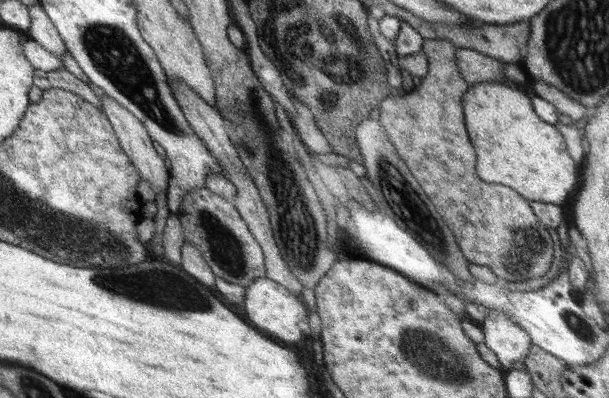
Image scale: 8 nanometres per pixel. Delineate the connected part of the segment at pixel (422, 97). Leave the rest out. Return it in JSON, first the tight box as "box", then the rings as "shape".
{"box":[378,39,554,281],"shape":[[[424,39],[422,51],[428,57],[428,72],[421,77],[421,84],[412,92],[404,96],[384,98],[380,103],[380,117],[378,120],[385,125],[393,145],[409,167],[409,171],[418,178],[418,184],[430,196],[433,204],[438,208],[446,224],[454,228],[454,236],[458,236],[458,244],[462,244],[462,252],[470,256],[470,263],[486,266],[494,272],[500,281],[537,279],[546,276],[547,272],[554,272],[554,237],[552,233],[538,220],[540,218],[532,212],[528,202],[512,188],[502,184],[486,184],[476,176],[476,154],[472,148],[472,141],[467,132],[462,99],[469,85],[462,78],[458,70],[456,51],[450,42],[441,39]]]}

